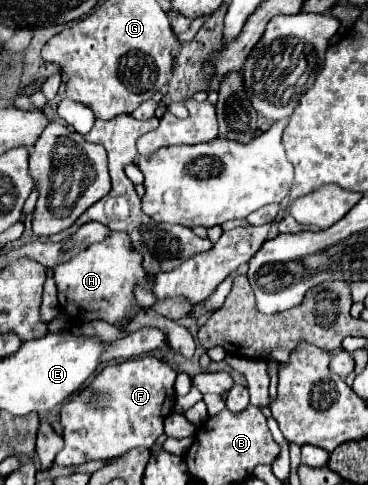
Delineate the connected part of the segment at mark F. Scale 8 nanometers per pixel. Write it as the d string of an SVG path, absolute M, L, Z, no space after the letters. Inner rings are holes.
M143 357L143 359L131 359L131 361L107 365L83 391L79 391L61 407L65 447L57 453L55 463L81 465L95 459L119 457L123 451L129 451L133 447L151 449L157 437L163 433L165 417L175 409L175 389L173 389L175 377L177 371L169 367L165 361L159 361L155 357Z

